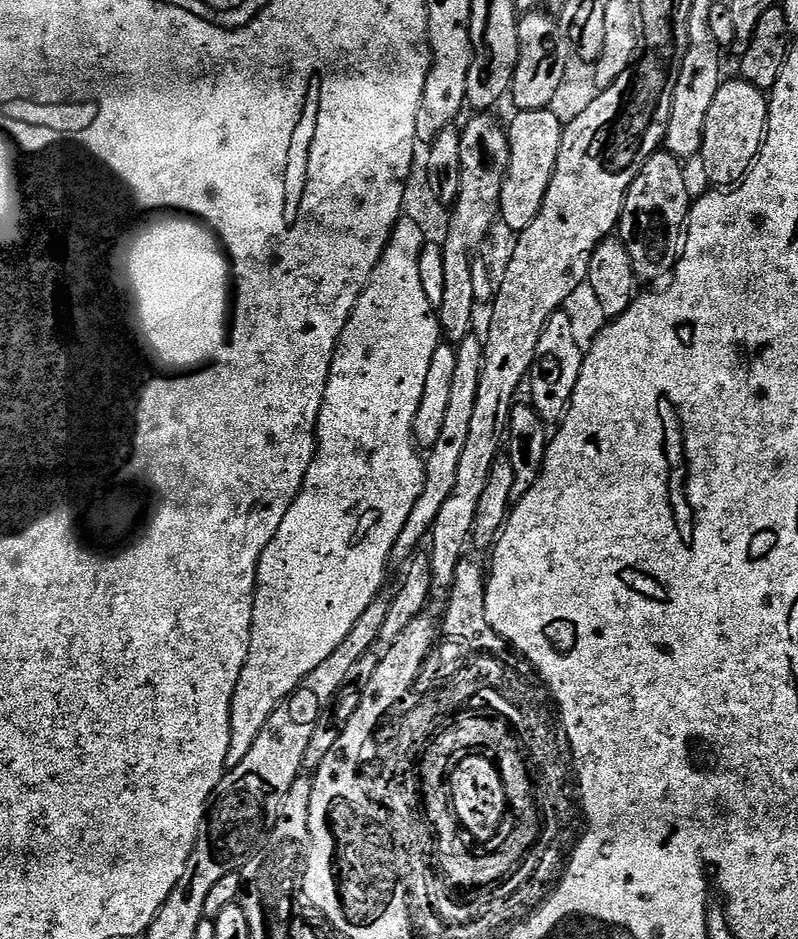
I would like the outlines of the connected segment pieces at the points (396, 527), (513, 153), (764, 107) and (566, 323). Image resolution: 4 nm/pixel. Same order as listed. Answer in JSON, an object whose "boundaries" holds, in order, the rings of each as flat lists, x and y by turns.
{"boundaries":[[[401,215,400,221,394,226,392,236,388,240,386,250,370,278,370,282,362,290,350,318,340,335,340,341,336,347,336,357,332,360,332,373,326,382,326,394,322,398,322,410,318,414,316,423,316,457,310,462,310,470,306,470,306,478,302,490,296,501,286,510,286,518,282,518,282,526,278,526,278,534,262,550,262,558,258,562,258,574,256,575,256,597,254,598,254,618,252,619,252,633,250,634,250,654,246,658,246,666,242,666,242,678,238,678,238,686,234,690,234,702,230,710,230,750,226,750,226,769,238,766,246,754,250,754,250,746,254,746,254,738,266,726,270,714,287,696,296,691,300,684,315,670,334,650,346,634,350,634,354,622,358,622,359,616,366,611,366,606,374,602,381,595,384,579,388,576,394,542,398,542,398,534,402,534,402,526,406,526,406,520,410,518,410,512,414,510,414,504,424,489,424,462,425,457,415,440,412,439,414,430,414,414,418,414,418,402,422,402,422,389,426,387,426,374,430,371,430,358,434,358,434,350,442,342,440,331,440,318,437,309,426,298,426,290,422,290,422,278,418,275,418,262,424,249,426,237,418,223,412,221,408,216]],[[548,108,529,112,517,111,515,115,512,125,509,123,506,128,510,158,506,161,499,219,519,234,526,230,526,226,530,226,530,222,534,222,534,218,538,218,538,210,542,210,542,202,546,198,546,190,558,162,564,125,558,118,554,118]],[[743,78,725,79,720,85,718,94,714,94,714,102,710,106,710,114,706,114,706,130,700,147,700,158,706,164,709,182,712,186,735,186,748,175,756,155,764,144,764,134,768,130,769,97,765,89,756,88,750,81]],[[564,310,558,311,546,322,546,326,538,338,530,373,530,385,532,384,530,403,548,426,563,420,574,394,574,386,578,386,578,374,582,374,585,349,582,344,580,348,576,328,566,313,567,311]]]}

